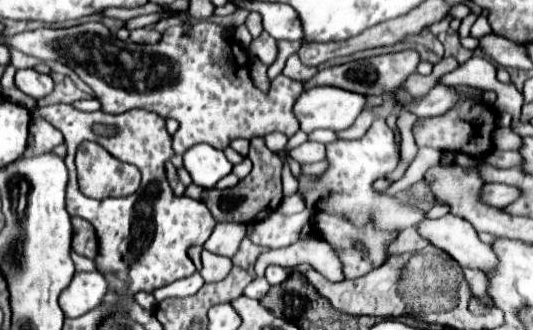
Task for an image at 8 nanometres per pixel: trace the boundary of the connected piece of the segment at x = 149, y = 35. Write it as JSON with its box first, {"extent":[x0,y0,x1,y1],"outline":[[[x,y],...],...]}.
{"extent":[130,29,162,43],"outline":[[[134,29],[130,31],[130,41],[134,43],[158,43],[162,35],[154,29]]]}

